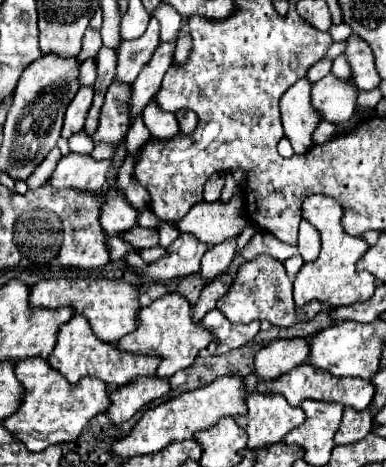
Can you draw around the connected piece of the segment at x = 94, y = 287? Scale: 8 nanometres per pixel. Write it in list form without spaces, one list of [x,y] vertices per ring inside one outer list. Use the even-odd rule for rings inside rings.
[[[58,278],[58,280],[42,280],[32,286],[30,304],[40,308],[60,308],[72,306],[78,314],[84,314],[90,320],[94,334],[104,342],[118,342],[122,336],[134,332],[138,328],[138,286],[128,284],[124,280],[106,280],[106,278]]]

